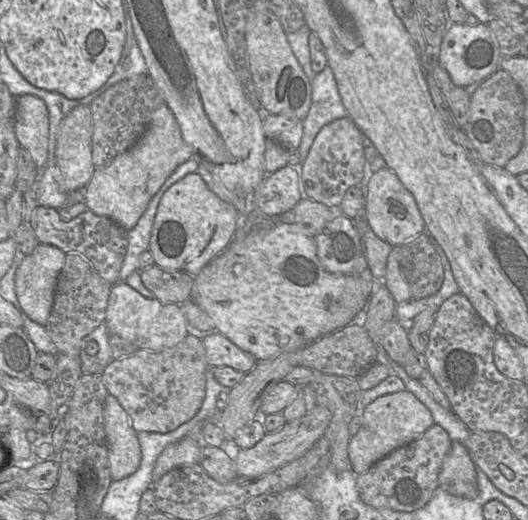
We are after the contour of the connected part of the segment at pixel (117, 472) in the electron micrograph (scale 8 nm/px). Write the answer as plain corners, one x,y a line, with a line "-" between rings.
111,394
105,397
103,424
112,481
132,475
141,463
137,433
131,426
127,412

